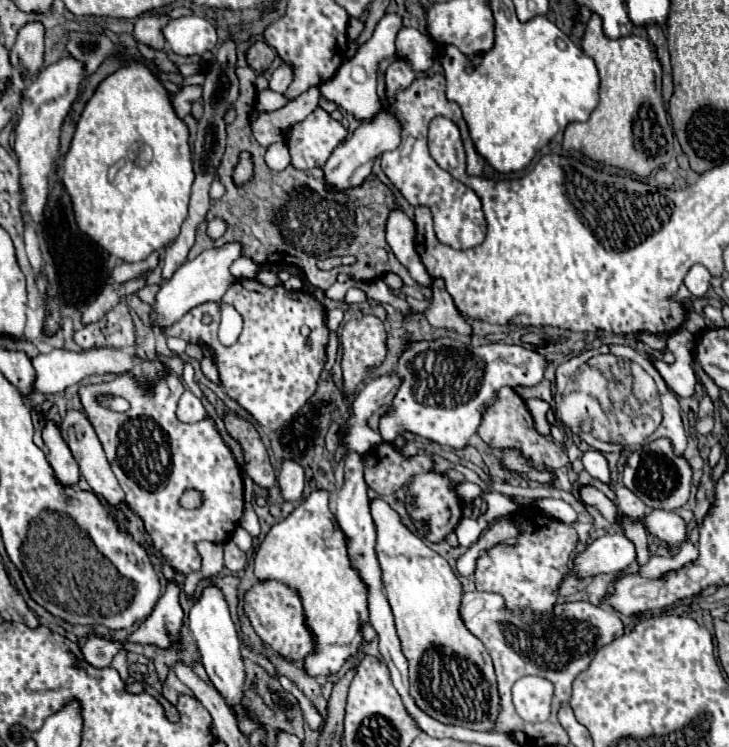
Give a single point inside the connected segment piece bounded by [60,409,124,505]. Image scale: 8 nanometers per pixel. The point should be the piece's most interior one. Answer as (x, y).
(80, 436)

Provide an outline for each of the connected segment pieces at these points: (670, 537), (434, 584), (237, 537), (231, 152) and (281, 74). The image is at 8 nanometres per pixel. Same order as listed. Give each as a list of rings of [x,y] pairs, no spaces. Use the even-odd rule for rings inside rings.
[[[652,511],[640,521],[652,537],[660,539],[666,545],[682,545],[688,541],[686,521],[674,511]]]
[[[376,499],[370,503],[372,519],[376,525],[376,555],[382,567],[382,581],[384,589],[394,613],[396,631],[402,641],[402,651],[410,663],[410,695],[414,697],[416,705],[428,713],[430,717],[438,719],[446,725],[460,725],[474,731],[494,731],[500,699],[498,699],[498,683],[496,673],[492,667],[492,659],[484,647],[484,643],[466,631],[458,607],[462,599],[462,587],[446,559],[442,559],[436,551],[426,547],[426,543],[410,533],[402,523],[396,511],[390,509],[384,501]]]
[[[238,527],[238,529],[234,531],[232,541],[234,541],[238,547],[242,547],[242,551],[248,551],[248,549],[252,547],[252,537],[250,537],[242,527]]]
[[[238,67],[240,79],[240,97],[234,103],[236,121],[226,127],[228,131],[228,145],[224,159],[218,167],[220,181],[226,181],[226,193],[220,199],[212,201],[208,211],[208,219],[198,227],[196,243],[190,249],[190,259],[200,255],[204,249],[220,247],[228,241],[242,243],[244,255],[258,261],[258,263],[288,263],[302,269],[308,283],[320,289],[328,289],[338,273],[346,273],[356,281],[372,281],[384,273],[396,273],[402,277],[406,285],[414,285],[412,275],[406,267],[394,257],[392,249],[384,239],[384,225],[390,209],[396,207],[394,195],[386,185],[382,185],[376,177],[368,177],[364,185],[344,191],[344,193],[328,193],[322,183],[322,169],[306,169],[298,171],[292,165],[284,171],[272,171],[266,161],[266,149],[254,139],[250,129],[250,113],[256,101],[256,87],[254,79],[256,73],[250,67]],[[242,151],[248,151],[254,161],[254,177],[244,185],[238,185],[232,177],[238,157]],[[246,193],[246,207],[244,195]],[[214,217],[222,217],[228,229],[220,239],[210,239],[206,235],[206,223]],[[332,255],[354,255],[354,265],[340,265],[330,271],[318,269],[316,261],[326,259]]]
[[[282,63],[278,69],[274,69],[270,77],[270,89],[276,93],[284,93],[292,83],[292,73],[294,73],[294,67],[290,67],[290,63]]]

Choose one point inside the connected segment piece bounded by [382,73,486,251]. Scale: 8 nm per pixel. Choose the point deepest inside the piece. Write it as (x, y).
(459, 222)

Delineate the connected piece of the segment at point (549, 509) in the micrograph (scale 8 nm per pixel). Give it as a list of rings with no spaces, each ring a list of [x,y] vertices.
[[[540,499],[536,501],[532,507],[544,511],[546,515],[550,515],[552,519],[558,519],[562,523],[568,523],[572,525],[576,519],[578,519],[578,513],[564,501],[558,501],[558,499]]]

